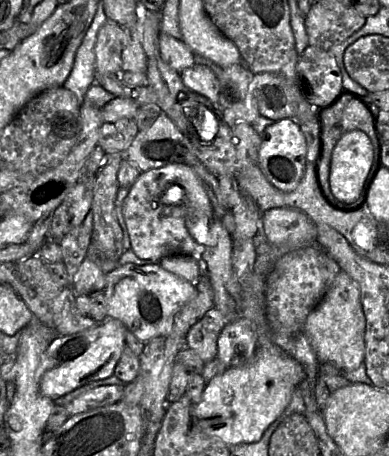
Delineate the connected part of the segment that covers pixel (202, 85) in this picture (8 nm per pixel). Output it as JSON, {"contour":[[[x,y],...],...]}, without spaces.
{"contour":[[[195,63],[179,73],[182,82],[192,91],[218,105],[220,85],[217,76],[208,66]]]}

